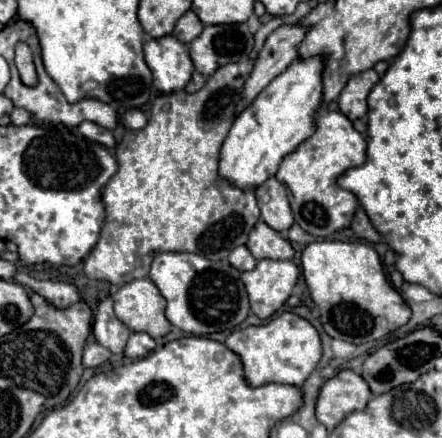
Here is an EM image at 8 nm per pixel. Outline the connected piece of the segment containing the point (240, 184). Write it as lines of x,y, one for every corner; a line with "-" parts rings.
312,56
308,60
294,60
280,76
260,92
260,96
240,114
236,116
222,148
220,148
220,164
218,164
218,176
226,180
230,186
238,190
254,190
260,184
264,184
270,176
278,172
280,162
284,156
292,154
304,140
308,140
314,132
314,118
322,104
322,60
320,56

